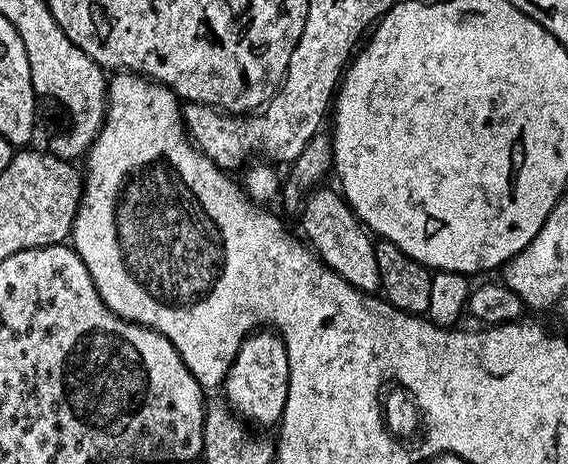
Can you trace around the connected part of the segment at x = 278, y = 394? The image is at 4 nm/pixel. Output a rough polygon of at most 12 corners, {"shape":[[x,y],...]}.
{"shape":[[271,329],[244,339],[225,402],[248,424],[271,427],[291,395],[289,353]]}

